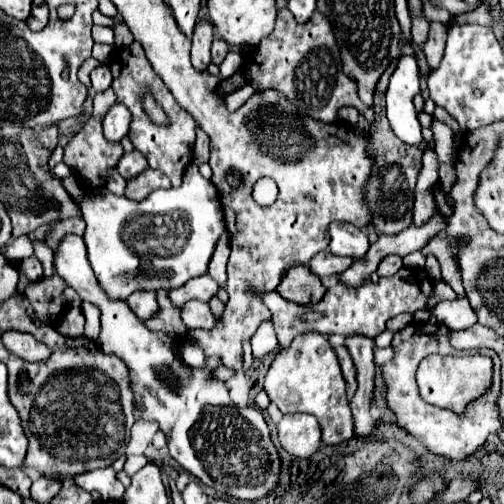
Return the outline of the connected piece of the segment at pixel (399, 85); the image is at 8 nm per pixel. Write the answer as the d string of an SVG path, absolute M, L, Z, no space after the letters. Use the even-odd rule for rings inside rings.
M402 55L386 91L386 117L394 135L410 145L422 141L422 125L412 105L416 93L420 93L420 73L412 69L412 57Z

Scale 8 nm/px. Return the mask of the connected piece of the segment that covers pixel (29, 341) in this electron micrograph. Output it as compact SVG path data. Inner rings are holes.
M6 331L2 335L2 341L8 347L8 351L12 351L18 357L24 357L26 361L42 361L50 357L48 345L42 345L42 341L38 341L34 335L22 331Z

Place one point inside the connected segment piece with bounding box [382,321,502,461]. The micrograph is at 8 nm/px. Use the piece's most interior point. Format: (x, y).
(457, 436)

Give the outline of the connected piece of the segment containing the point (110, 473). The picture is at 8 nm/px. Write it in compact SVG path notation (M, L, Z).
M112 467L80 473L74 477L67 476L62 480L63 487L68 488L71 485L80 485L86 491L100 491L102 499L122 499L124 489L126 489L116 479L116 473Z

